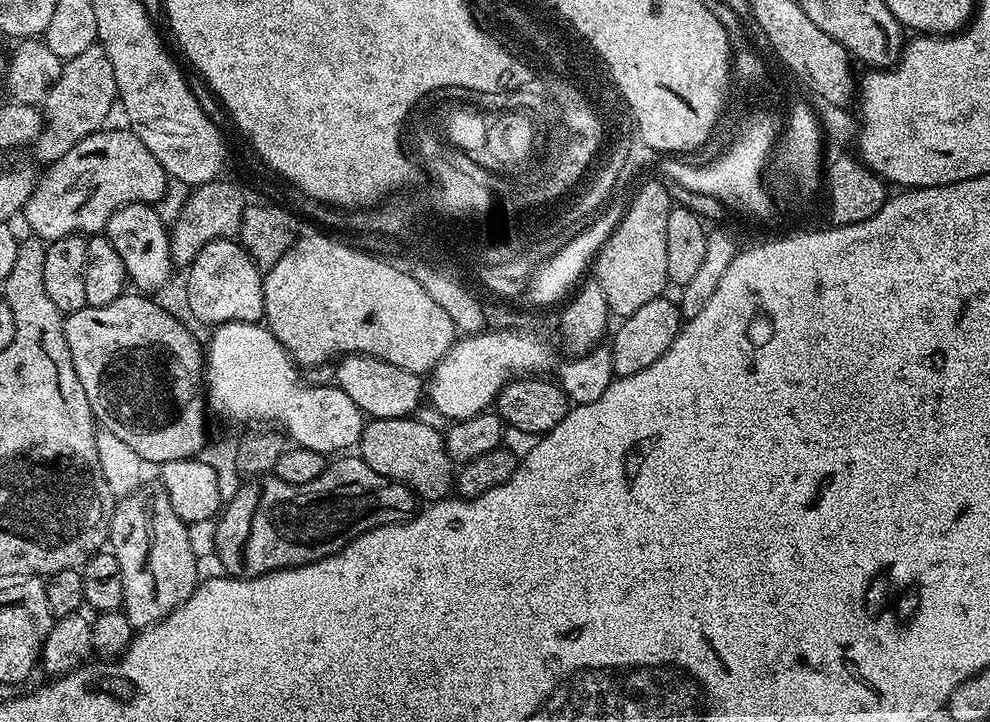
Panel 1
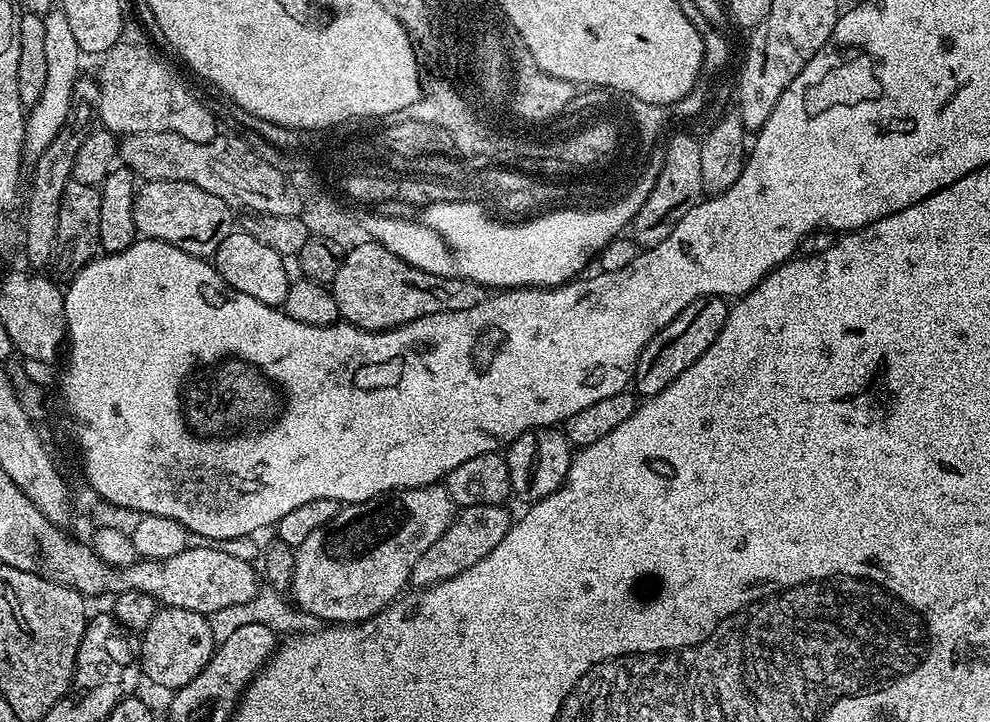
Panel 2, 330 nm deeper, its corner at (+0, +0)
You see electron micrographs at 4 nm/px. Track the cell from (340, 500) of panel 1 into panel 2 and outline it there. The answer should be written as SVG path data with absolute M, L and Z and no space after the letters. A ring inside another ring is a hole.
M439 483L427 484L425 488L400 488L357 504L341 506L326 526L318 526L314 534L307 535L304 542L295 545L291 599L294 604L296 599L302 611L317 616L320 622L353 624L368 620L399 597L396 595L403 590L404 583L407 585L411 581L414 562L442 538L457 511L450 494Z

